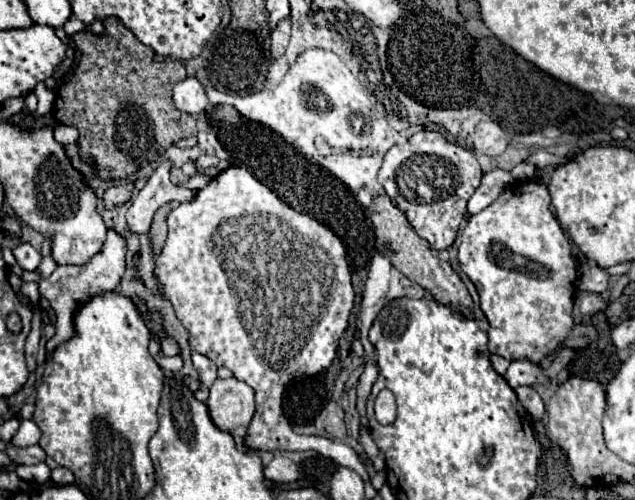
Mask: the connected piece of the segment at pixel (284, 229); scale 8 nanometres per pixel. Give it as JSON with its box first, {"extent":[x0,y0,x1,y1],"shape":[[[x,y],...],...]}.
{"extent":[156,167,370,481],"shape":[[[228,167],[208,187],[196,193],[192,203],[180,203],[168,215],[168,237],[156,259],[156,277],[172,303],[176,317],[190,331],[190,345],[218,367],[228,367],[236,379],[256,391],[256,415],[246,437],[248,447],[264,451],[312,449],[338,465],[354,469],[370,481],[358,455],[342,441],[296,434],[282,410],[282,393],[294,377],[316,375],[336,357],[338,341],[348,327],[354,291],[342,241],[322,223],[292,209],[264,183],[242,167]]]}

